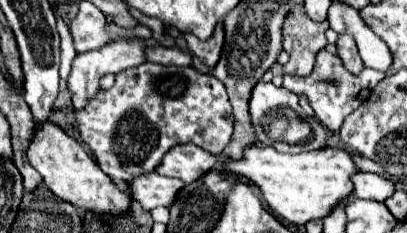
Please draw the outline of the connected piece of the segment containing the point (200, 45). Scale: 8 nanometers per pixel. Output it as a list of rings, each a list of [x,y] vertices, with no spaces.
[[[220,22],[212,34],[210,40],[202,42],[198,40],[194,34],[186,34],[186,42],[188,42],[188,48],[192,50],[194,56],[198,56],[206,66],[214,68],[218,58],[220,58],[220,52],[222,52],[222,44],[224,44],[224,22]]]

